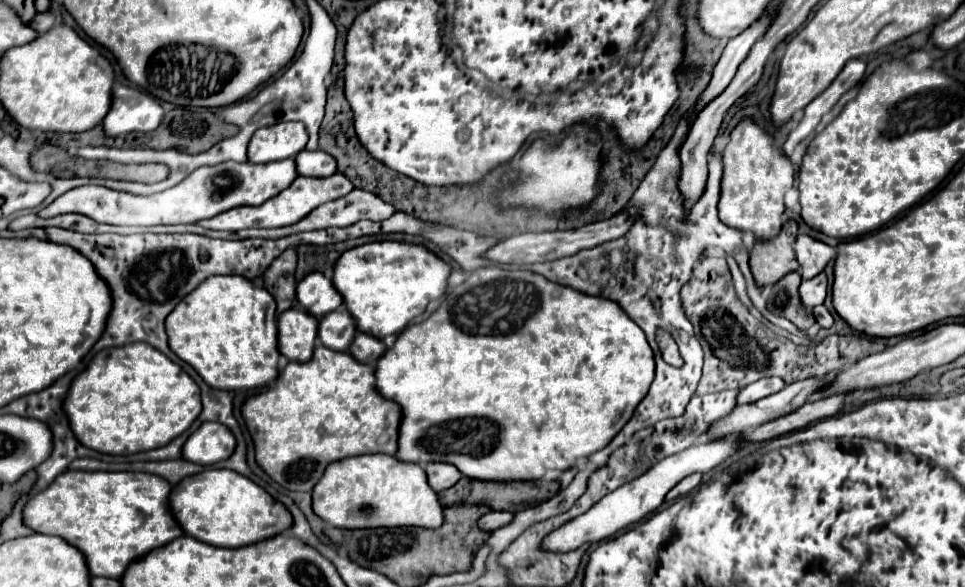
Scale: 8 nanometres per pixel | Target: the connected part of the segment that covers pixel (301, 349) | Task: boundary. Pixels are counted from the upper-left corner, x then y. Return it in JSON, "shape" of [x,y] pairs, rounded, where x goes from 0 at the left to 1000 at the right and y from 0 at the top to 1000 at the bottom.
{"shape":[[[313,526],[294,530],[288,540],[288,595],[298,615],[317,618],[323,608],[330,543]]]}

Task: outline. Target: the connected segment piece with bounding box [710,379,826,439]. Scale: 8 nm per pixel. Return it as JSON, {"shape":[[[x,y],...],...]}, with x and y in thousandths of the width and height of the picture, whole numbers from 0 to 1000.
{"shape":[[[833,646],[819,652],[810,666],[796,673],[794,680],[788,680],[783,687],[765,690],[761,693],[761,700],[756,700],[756,707],[752,707],[752,714],[744,714],[744,721],[740,721],[740,727],[736,731],[736,748],[748,748],[748,741],[761,741],[761,734],[771,738],[779,727],[817,707],[829,690],[833,690],[837,680],[846,676],[854,656],[856,646]]]}

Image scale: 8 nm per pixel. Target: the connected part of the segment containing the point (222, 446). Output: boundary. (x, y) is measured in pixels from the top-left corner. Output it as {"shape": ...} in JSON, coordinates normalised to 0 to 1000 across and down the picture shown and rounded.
{"shape":[[[209,721],[191,755],[189,779],[199,789],[220,792],[240,775],[245,748],[238,731],[230,721]]]}

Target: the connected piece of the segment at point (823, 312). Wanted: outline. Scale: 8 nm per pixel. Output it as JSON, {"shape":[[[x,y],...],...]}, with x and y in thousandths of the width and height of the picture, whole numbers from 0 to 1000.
{"shape":[[[856,520],[844,523],[844,540],[846,540],[846,547],[848,547],[850,557],[862,557],[862,550],[864,550],[864,543],[862,543],[860,530],[856,526]]]}

